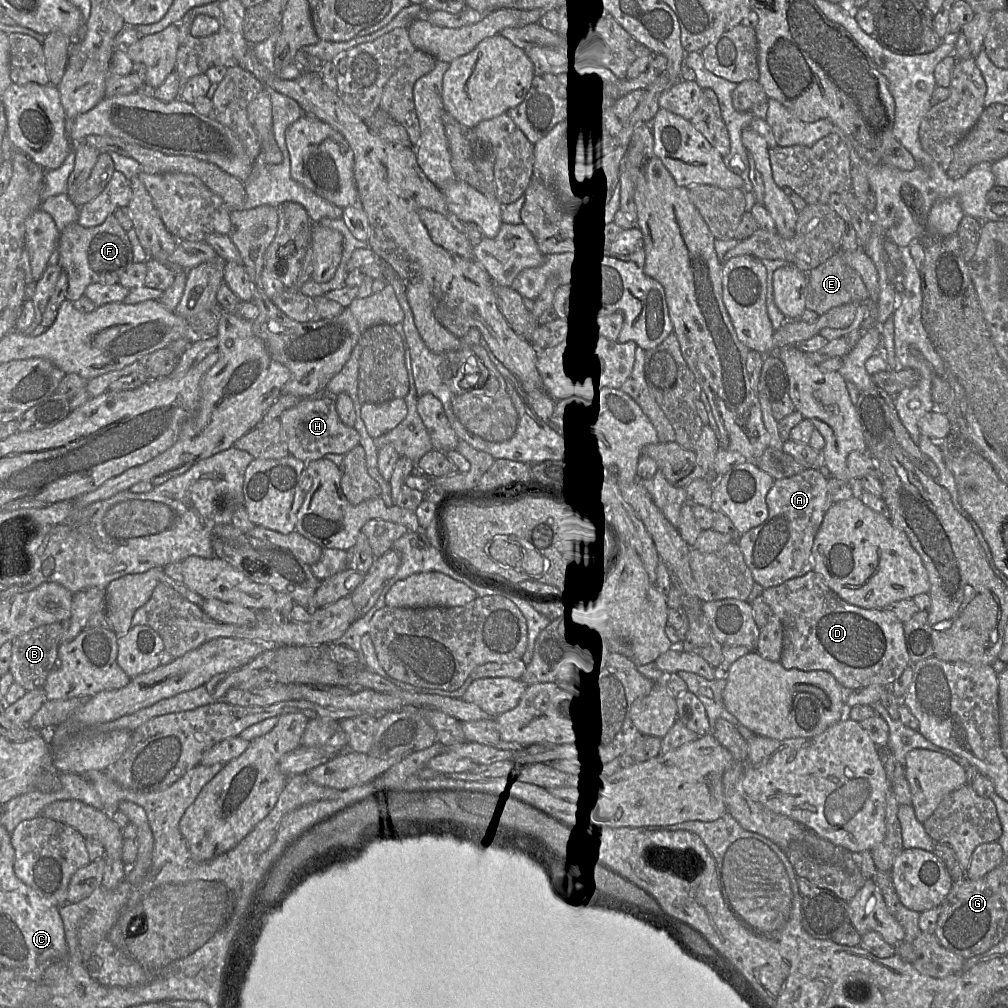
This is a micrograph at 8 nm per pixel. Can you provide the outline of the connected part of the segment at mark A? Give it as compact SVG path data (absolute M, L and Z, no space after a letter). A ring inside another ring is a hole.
M805 469L794 476L775 480L766 495L766 521L738 538L737 543L754 580L764 589L813 571L814 539L826 512L833 504L827 480L828 476L820 469Z

